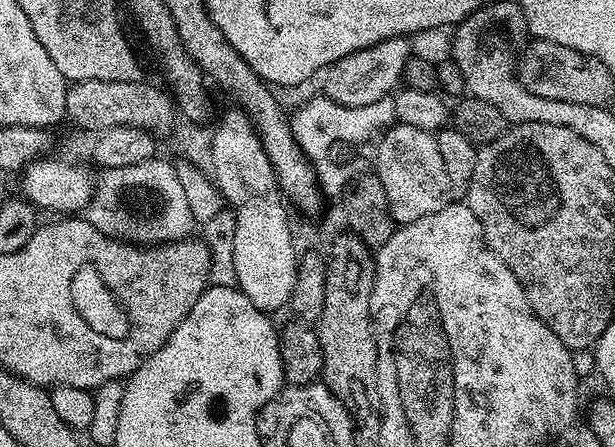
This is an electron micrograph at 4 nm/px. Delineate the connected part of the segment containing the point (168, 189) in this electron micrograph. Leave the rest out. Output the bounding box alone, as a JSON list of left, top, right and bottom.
[85,158,197,246]

